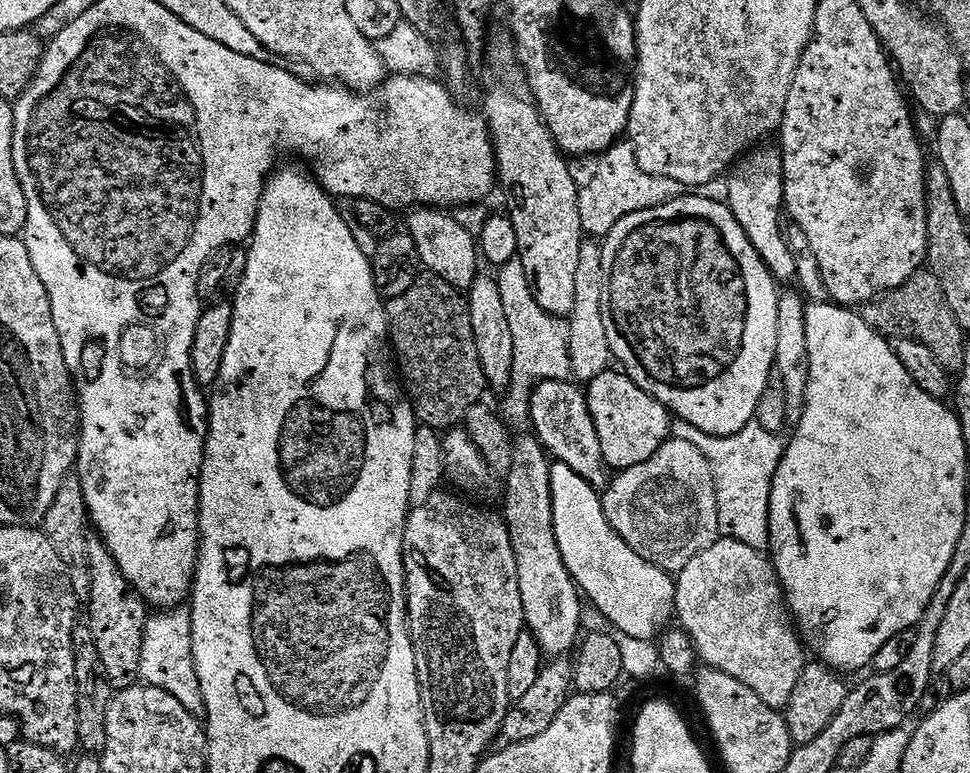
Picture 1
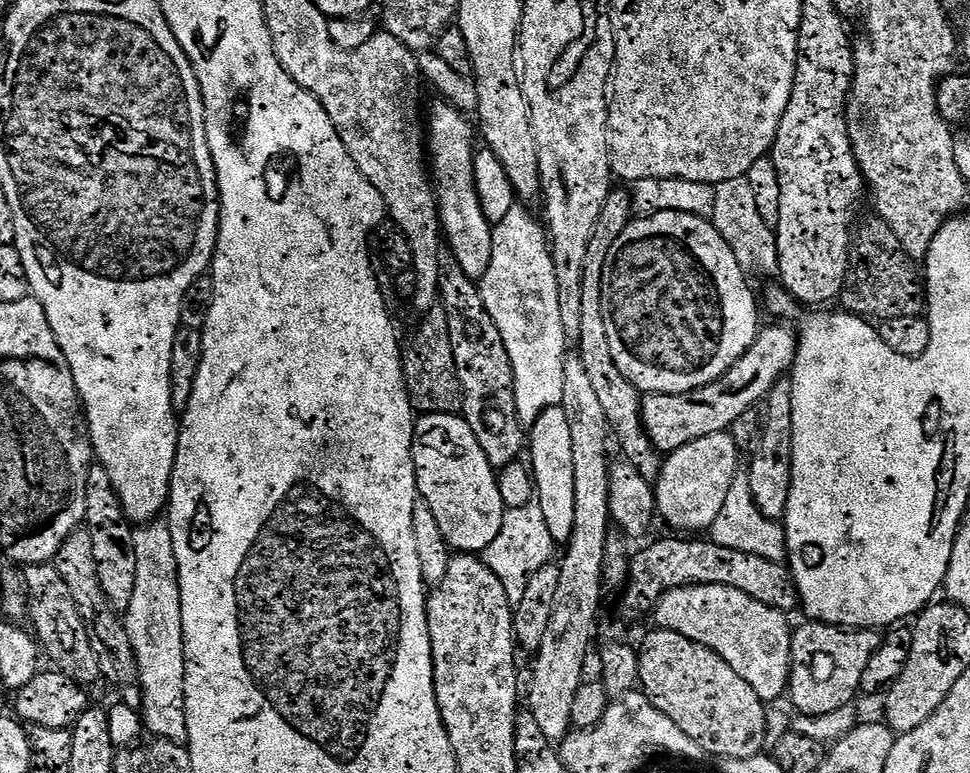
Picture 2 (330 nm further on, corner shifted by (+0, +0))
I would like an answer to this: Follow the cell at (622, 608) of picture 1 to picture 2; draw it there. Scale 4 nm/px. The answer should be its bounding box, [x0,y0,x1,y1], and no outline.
[530,406,574,542]

